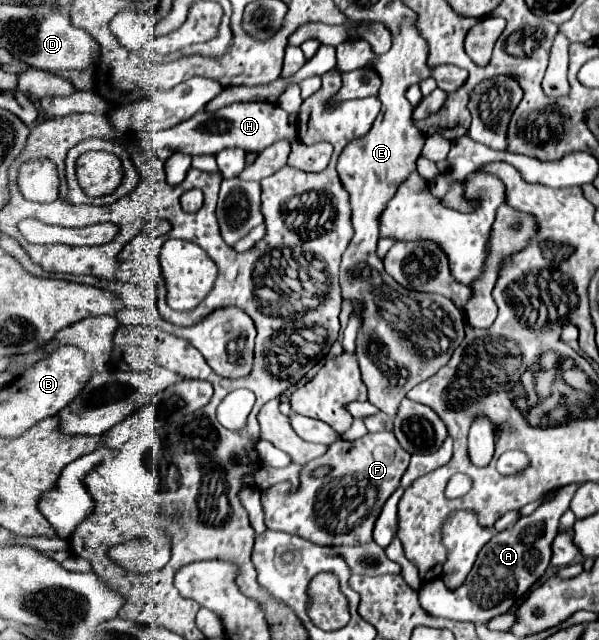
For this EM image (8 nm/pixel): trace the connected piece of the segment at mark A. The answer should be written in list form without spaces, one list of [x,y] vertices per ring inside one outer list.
[[[581,484],[563,486],[551,500],[545,500],[531,516],[519,518],[511,528],[495,534],[481,548],[475,566],[461,588],[449,590],[441,578],[423,582],[419,590],[421,606],[433,616],[473,624],[487,624],[491,618],[509,612],[515,606],[517,598],[523,596],[537,580],[545,576],[551,558],[551,542],[559,532],[559,518],[569,508],[569,502],[579,486]]]

